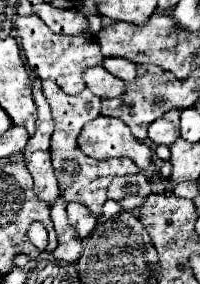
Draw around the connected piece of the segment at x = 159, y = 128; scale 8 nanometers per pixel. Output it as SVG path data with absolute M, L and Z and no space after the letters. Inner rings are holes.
M171 108L159 120L149 124L149 140L153 144L171 146L179 138L179 110Z

